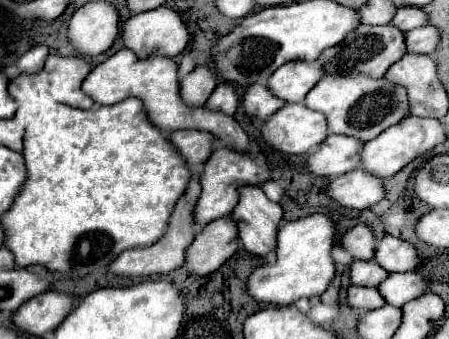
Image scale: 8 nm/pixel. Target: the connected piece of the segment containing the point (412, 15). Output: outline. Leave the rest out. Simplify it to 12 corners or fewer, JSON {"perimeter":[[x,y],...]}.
{"perimeter":[[399,8],[391,24],[403,32],[427,24],[421,8]]}

